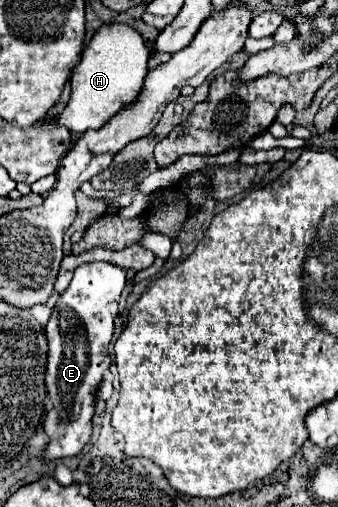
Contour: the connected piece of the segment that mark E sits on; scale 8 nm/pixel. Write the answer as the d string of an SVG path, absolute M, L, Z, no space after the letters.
M87 262L81 264L69 288L59 296L53 314L45 326L45 338L47 338L47 368L45 368L45 386L47 386L47 398L51 402L51 408L45 410L43 418L43 430L49 438L45 450L43 450L43 462L53 462L65 456L75 456L83 450L83 446L91 438L91 418L95 412L95 394L97 386L103 378L103 372L109 368L111 358L109 358L109 342L113 336L115 328L115 318L119 310L119 296L125 288L125 270L115 268L113 264L107 262Z

